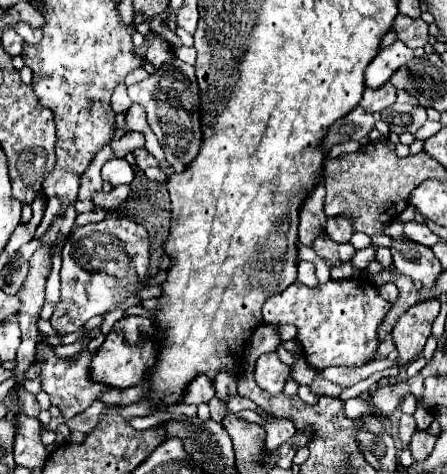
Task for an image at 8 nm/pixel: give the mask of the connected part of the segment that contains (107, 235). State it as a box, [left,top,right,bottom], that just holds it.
[51,217,149,333]

